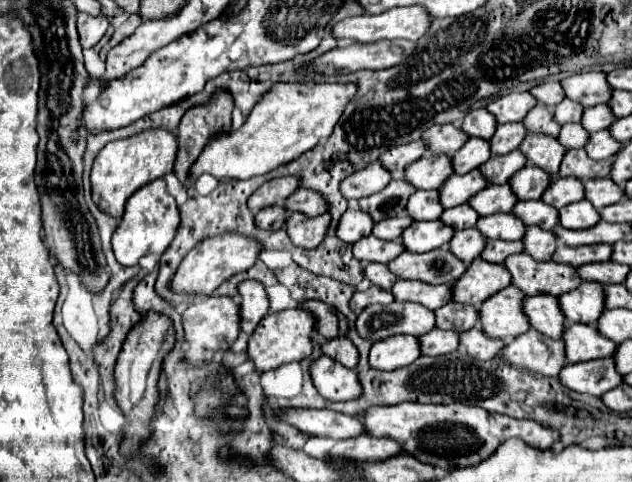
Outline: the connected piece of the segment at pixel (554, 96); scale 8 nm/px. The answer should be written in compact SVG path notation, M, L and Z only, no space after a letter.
M548 81L548 83L540 83L536 85L534 89L530 89L530 93L544 105L548 105L550 109L556 107L566 95L564 95L564 89L562 89L562 83L560 81Z

